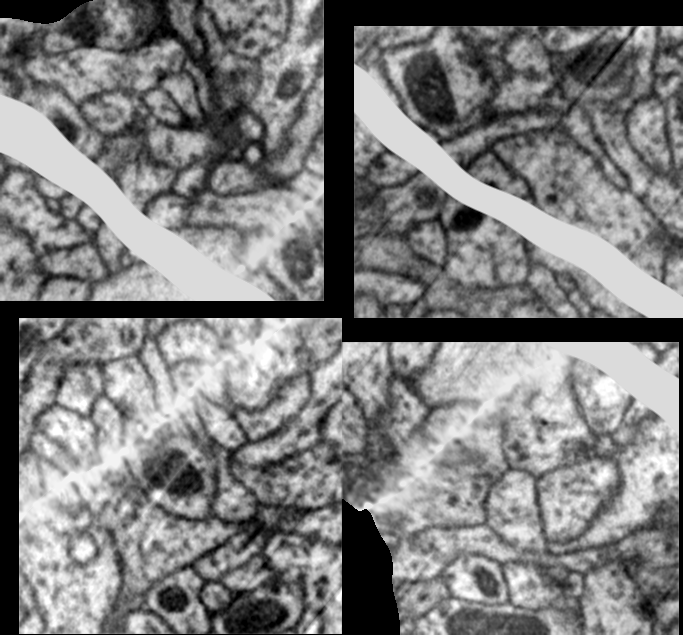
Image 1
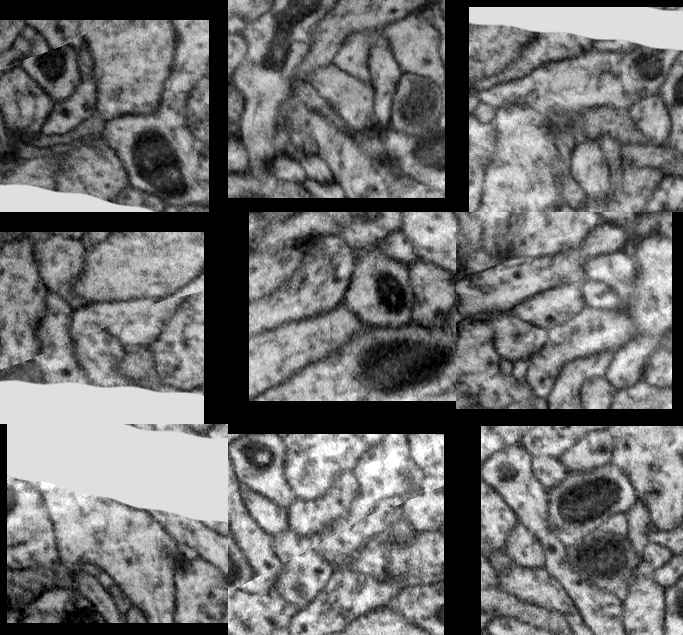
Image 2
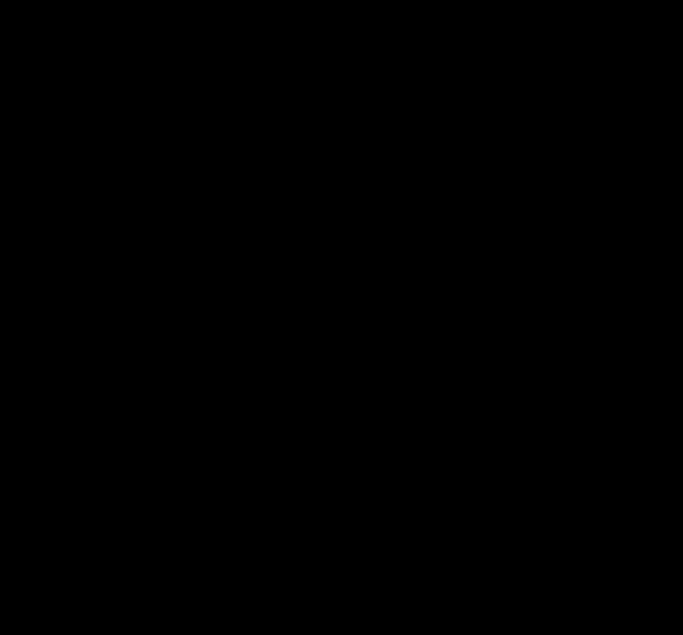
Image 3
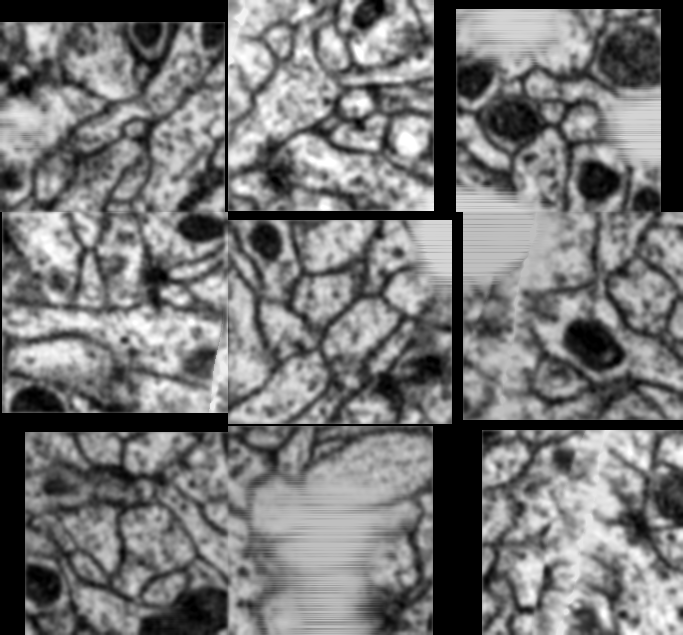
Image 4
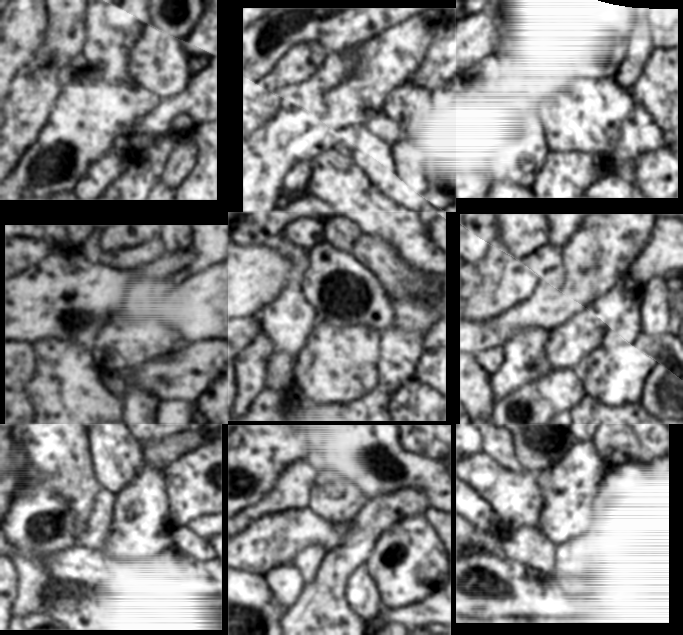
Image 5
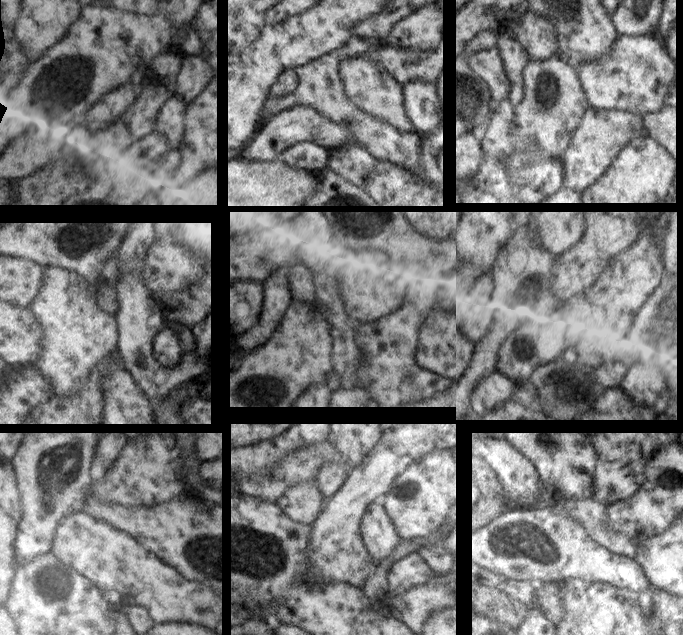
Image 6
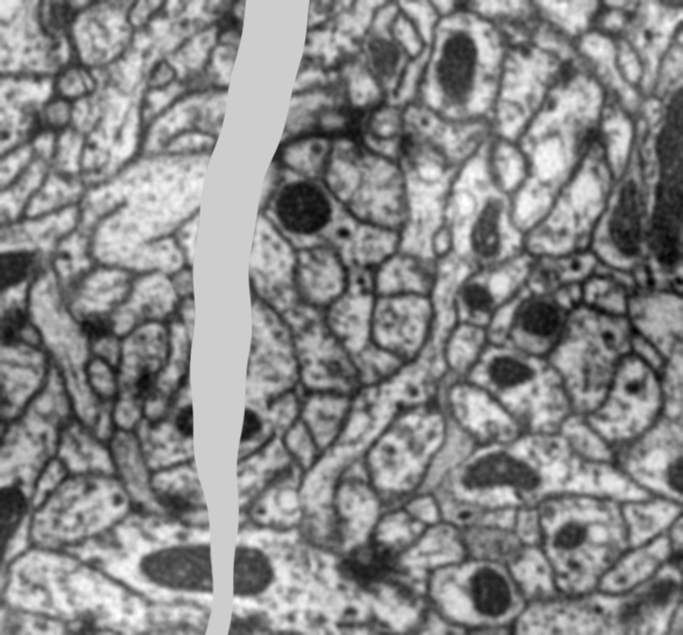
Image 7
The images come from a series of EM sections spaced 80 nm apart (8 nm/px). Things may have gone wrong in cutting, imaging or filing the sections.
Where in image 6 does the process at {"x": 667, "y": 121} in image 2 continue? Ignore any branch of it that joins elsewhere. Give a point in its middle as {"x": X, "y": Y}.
{"x": 379, "y": 532}

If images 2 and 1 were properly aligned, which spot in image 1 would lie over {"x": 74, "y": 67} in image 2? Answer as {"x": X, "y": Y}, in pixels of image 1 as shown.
{"x": 316, "y": 276}

